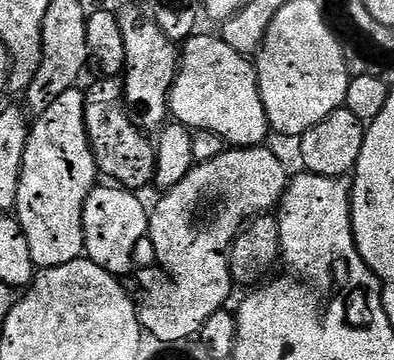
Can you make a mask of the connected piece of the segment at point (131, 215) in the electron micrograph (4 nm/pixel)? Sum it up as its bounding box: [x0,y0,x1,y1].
[83,183,150,277]

